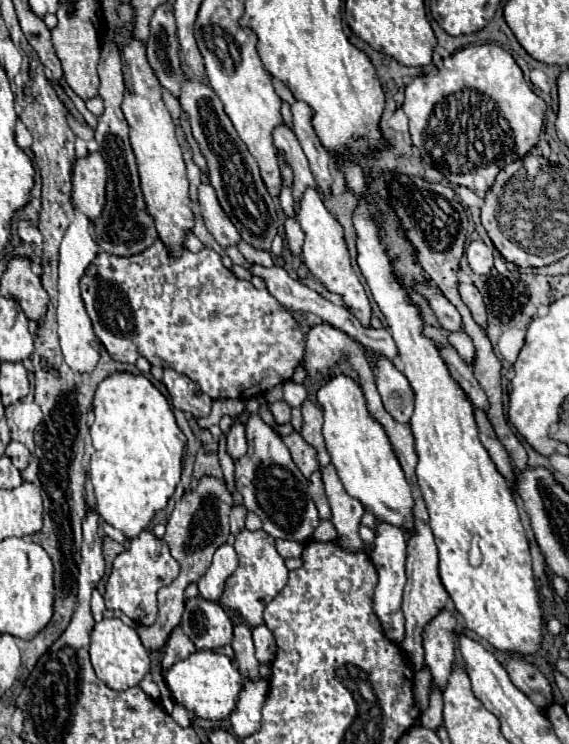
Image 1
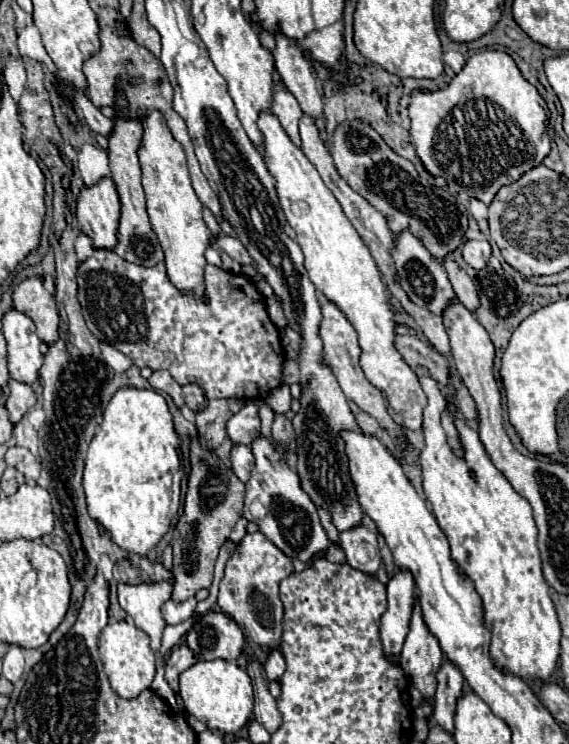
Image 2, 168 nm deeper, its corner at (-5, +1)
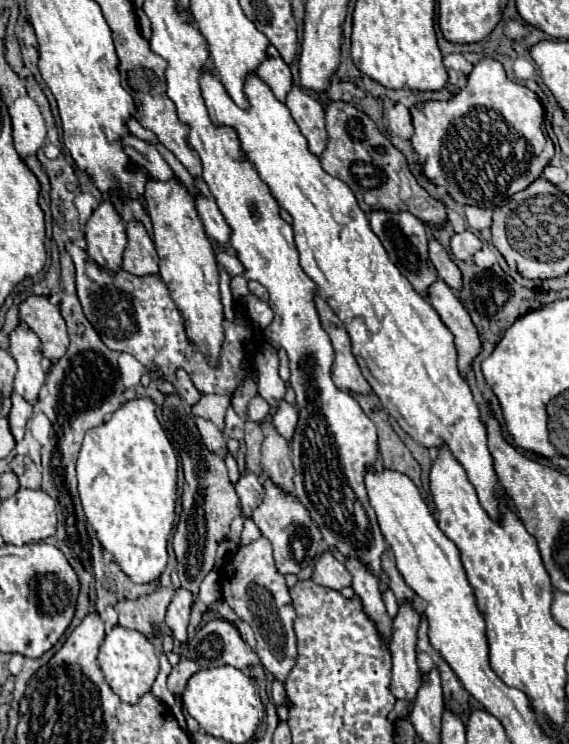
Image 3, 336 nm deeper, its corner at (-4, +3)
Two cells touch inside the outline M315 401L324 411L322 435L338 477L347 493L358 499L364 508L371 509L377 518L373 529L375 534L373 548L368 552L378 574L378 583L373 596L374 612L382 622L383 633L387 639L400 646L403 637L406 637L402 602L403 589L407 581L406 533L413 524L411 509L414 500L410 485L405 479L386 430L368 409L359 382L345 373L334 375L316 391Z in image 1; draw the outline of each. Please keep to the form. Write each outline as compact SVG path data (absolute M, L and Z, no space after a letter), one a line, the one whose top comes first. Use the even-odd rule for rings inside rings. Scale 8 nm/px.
M345 373L334 375L316 391L315 401L324 411L322 435L324 435L326 450L330 454L332 464L334 464L337 475L340 477L342 484L344 484L347 493L358 499L364 505L364 508L371 509L377 520L396 525L396 527L402 528L407 533L413 524L411 509L414 506L414 500L410 485L405 479L404 471L390 444L390 438L388 438L386 430L382 424L379 424L378 420L374 419L368 409L364 392L359 382L356 382L349 375L345 375Z
M382 520L376 521L373 531L375 534L373 548L370 549L368 554L378 574L378 583L373 596L374 612L378 615L378 620L382 622L383 633L387 639L400 646L403 637L406 637L405 618L404 612L402 612L403 589L407 581L405 574L406 533L402 528L387 524L386 521Z

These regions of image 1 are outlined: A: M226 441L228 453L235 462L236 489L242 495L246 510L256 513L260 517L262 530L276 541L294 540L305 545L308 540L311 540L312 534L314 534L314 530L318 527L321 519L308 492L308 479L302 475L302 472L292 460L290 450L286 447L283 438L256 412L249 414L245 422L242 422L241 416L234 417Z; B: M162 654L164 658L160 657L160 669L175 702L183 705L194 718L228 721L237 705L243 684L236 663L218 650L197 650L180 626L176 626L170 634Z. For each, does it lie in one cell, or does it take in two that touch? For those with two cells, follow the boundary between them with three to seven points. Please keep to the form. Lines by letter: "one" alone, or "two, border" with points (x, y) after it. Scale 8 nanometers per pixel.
A: two, border (245, 422), (244, 434), (247, 448), (245, 453), (235, 462)
B: two, border (196, 650), (184, 658), (176, 660), (164, 673)

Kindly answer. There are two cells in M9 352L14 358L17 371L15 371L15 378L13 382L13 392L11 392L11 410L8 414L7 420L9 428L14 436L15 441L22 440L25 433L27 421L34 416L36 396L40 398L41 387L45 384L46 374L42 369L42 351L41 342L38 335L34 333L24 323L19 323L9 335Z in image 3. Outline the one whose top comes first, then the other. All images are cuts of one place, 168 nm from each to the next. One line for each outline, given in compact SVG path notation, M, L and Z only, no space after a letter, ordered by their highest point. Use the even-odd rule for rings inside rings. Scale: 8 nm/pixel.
M19 323L10 332L9 352L17 365L13 391L21 394L27 402L36 404L36 396L40 398L40 390L46 378L42 369L40 338L26 324Z
M15 391L11 392L11 410L7 420L15 441L22 440L24 437L27 421L35 413L32 408L35 409L35 404L27 402L25 398L22 398L21 394Z

